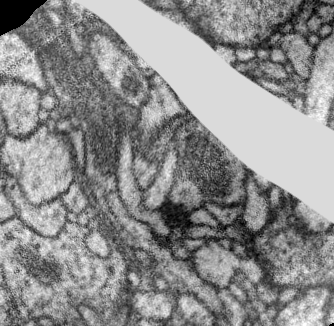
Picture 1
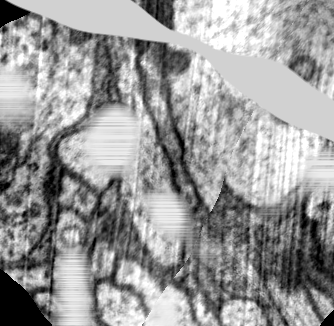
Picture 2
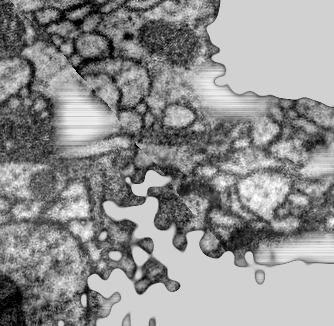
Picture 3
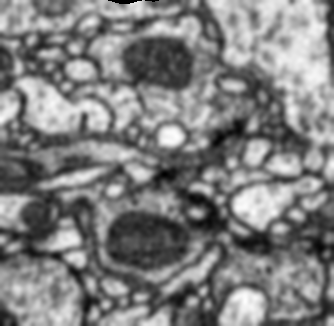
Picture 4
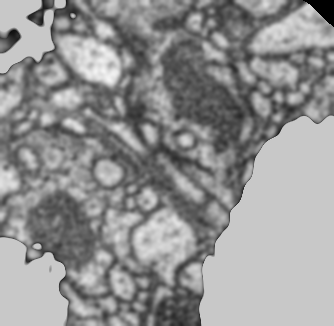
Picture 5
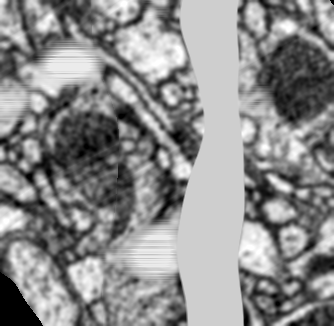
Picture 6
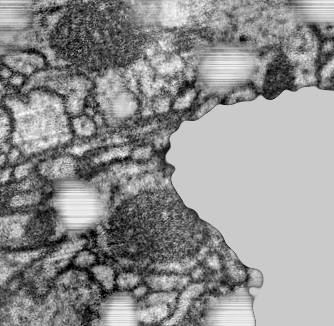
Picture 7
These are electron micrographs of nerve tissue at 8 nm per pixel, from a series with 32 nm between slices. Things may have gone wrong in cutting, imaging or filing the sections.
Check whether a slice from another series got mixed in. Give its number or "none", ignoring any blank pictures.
2

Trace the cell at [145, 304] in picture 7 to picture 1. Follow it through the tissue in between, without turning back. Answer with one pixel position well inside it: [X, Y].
[298, 49]

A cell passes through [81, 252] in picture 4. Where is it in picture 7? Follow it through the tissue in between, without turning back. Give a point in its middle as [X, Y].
[85, 261]

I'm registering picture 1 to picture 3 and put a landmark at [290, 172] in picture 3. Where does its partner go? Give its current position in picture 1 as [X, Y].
[212, 298]

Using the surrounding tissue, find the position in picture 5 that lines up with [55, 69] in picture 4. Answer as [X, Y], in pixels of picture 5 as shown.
[137, 301]

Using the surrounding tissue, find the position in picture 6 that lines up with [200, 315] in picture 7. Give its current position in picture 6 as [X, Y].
[31, 228]

